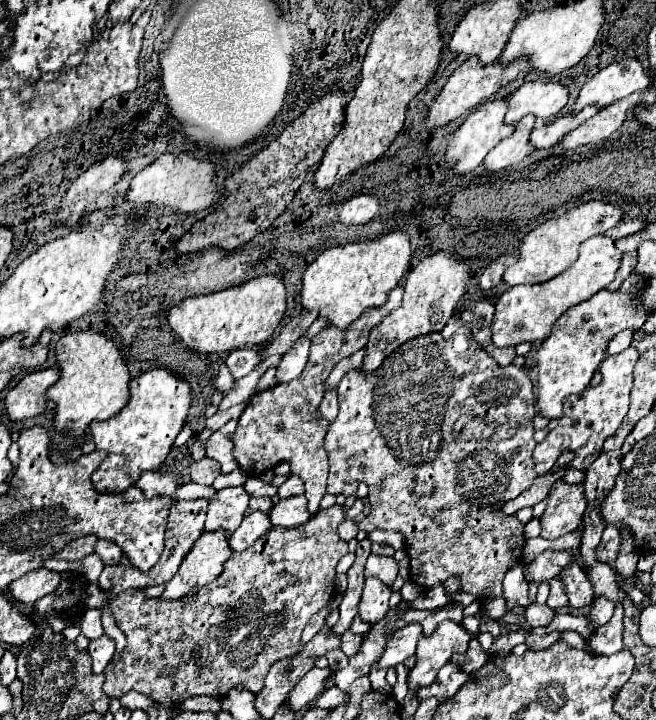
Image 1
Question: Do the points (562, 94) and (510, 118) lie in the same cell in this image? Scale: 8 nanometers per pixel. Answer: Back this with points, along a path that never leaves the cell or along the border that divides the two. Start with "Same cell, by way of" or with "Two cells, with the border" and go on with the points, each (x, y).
Same cell, by way of (534, 107)

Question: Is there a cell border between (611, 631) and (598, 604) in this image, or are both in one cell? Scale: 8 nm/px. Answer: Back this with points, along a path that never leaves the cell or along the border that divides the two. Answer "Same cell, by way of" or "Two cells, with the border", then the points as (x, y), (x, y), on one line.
Two cells, with the border (595, 629), (604, 626), (605, 624), (607, 624), (607, 622), (609, 622), (609, 620), (611, 620), (614, 614), (615, 606)

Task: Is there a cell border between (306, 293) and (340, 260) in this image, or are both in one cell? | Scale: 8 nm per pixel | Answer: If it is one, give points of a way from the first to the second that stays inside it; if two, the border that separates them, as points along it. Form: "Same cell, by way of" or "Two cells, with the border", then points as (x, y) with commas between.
Same cell, by way of (323, 275)

